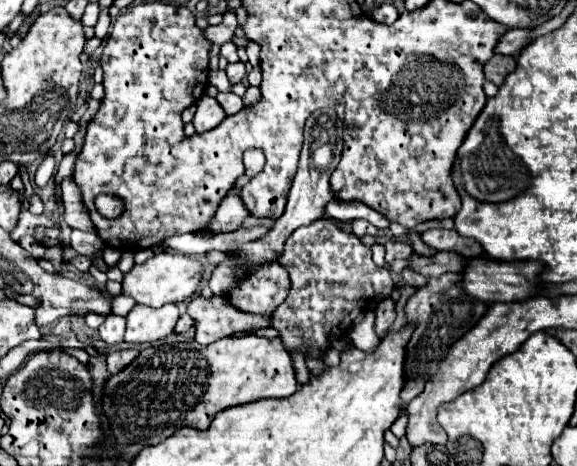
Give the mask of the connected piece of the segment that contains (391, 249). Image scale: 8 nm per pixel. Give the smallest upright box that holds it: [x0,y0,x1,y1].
[384,240,412,264]

